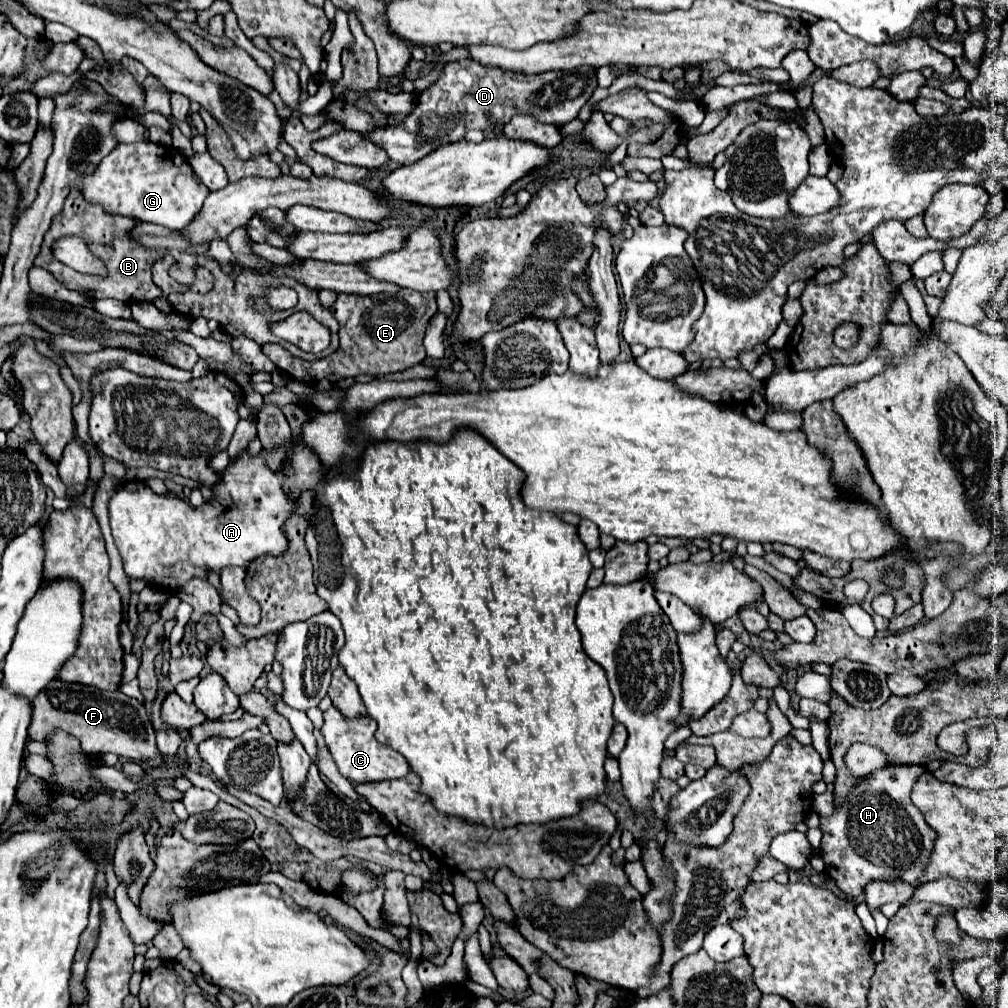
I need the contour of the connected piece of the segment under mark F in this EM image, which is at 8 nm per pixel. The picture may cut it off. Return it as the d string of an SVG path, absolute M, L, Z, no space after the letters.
M52 680L52 684L48 684L48 688L44 688L44 692L40 692L34 700L34 718L28 734L32 740L46 742L48 736L58 730L78 738L86 754L94 756L100 752L112 752L120 758L144 760L150 766L162 766L162 756L156 748L156 734L144 704L120 690L100 690L96 686Z

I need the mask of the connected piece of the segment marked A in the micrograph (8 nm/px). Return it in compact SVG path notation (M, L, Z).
M288 442L284 448L284 460L276 472L272 472L266 464L266 458L262 454L250 456L248 450L242 450L238 458L220 472L218 484L212 484L212 498L206 500L202 506L194 508L184 498L180 498L174 492L166 494L154 494L146 482L134 480L122 484L122 488L110 498L110 526L112 536L116 542L116 548L120 550L120 556L124 560L124 570L128 578L132 580L146 580L148 584L158 586L162 570L166 570L164 576L172 574L174 570L188 570L188 582L192 578L202 578L208 582L210 572L222 572L226 566L244 566L260 556L282 556L288 550L288 538L284 534L284 522L294 514L296 500L288 496L286 490L282 490L282 484L286 480L286 474L290 470L290 460L294 452L294 442Z

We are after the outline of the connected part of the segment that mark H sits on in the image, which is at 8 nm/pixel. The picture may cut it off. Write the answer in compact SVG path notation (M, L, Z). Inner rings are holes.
M888 766L880 768L872 774L872 780L858 784L844 806L834 812L830 818L820 818L822 828L822 844L820 844L820 856L826 864L826 876L850 898L858 898L864 892L864 886L872 880L886 880L886 882L908 882L912 888L920 886L920 876L924 874L930 854L934 848L934 842L938 838L936 830L928 826L920 810L912 804L912 788L918 782L918 778L926 772L924 766Z

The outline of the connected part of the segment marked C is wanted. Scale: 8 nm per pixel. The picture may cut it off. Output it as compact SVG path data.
M330 706L324 712L324 726L322 726L322 736L326 740L326 748L332 754L332 760L336 762L340 774L350 780L352 784L366 784L366 782L384 782L384 780L394 780L394 778L404 778L410 768L408 762L392 748L380 744L374 738L376 732L376 722L364 714L356 718L346 718L336 706Z

